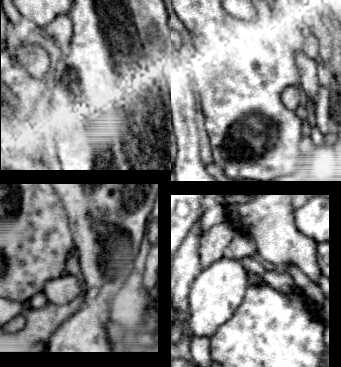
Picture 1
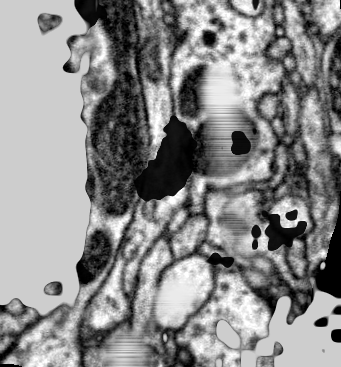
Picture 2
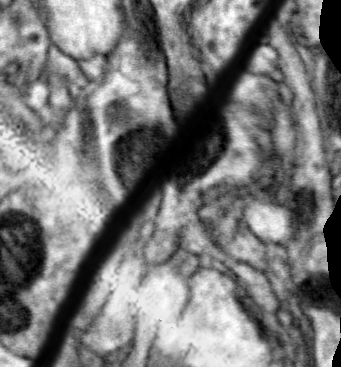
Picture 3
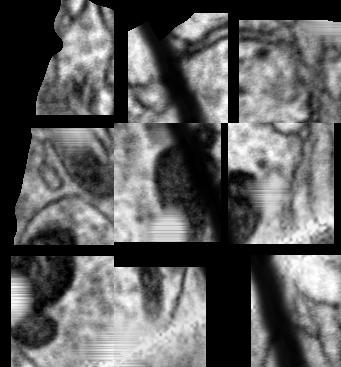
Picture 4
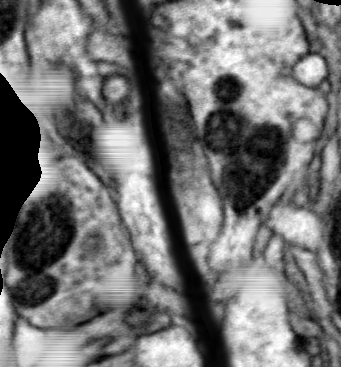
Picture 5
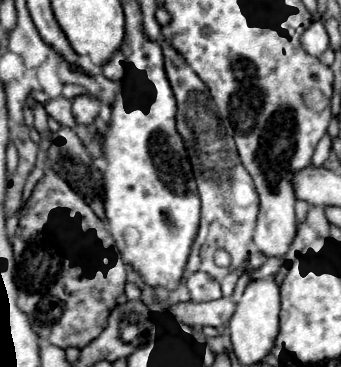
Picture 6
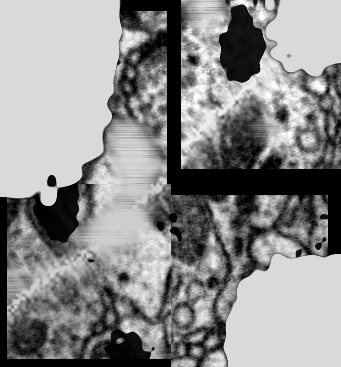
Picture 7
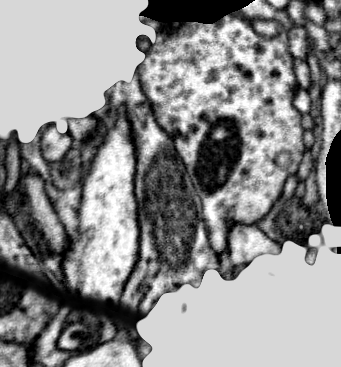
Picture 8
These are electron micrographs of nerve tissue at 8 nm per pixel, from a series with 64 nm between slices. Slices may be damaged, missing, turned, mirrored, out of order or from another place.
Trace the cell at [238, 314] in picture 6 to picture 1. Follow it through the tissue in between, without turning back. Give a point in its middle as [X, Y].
[214, 299]

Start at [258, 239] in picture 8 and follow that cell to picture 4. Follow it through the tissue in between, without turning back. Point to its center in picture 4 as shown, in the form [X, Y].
[320, 281]

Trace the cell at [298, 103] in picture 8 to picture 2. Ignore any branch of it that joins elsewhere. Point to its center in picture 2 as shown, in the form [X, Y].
[279, 48]

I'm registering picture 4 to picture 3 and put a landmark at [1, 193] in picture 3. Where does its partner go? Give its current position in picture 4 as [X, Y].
[40, 205]

